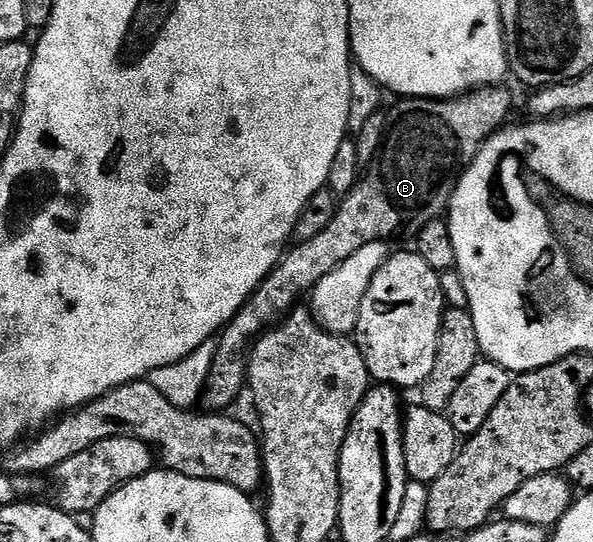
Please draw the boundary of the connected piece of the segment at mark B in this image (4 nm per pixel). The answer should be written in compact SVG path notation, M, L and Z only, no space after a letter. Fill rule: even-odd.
M503 86L474 88L462 96L442 100L412 96L394 102L391 113L385 116L383 141L377 154L366 165L355 187L338 201L329 226L325 226L317 238L298 241L296 248L288 247L243 309L218 333L211 373L201 397L206 411L222 413L230 409L227 407L242 392L244 395L247 384L244 353L256 338L280 323L322 276L369 242L391 242L394 236L410 228L418 230L430 220L442 217L463 169L478 154L484 140L508 123L507 115L511 112L511 96Z

